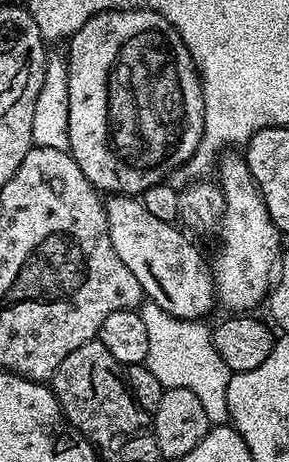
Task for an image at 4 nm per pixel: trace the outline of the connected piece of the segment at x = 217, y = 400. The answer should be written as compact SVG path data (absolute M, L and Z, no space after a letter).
M146 300L140 307L144 329L148 331L148 356L145 366L156 375L163 388L188 388L200 399L208 420L214 426L225 426L230 422L228 412L228 384L232 371L216 352L214 331L205 321L196 318L177 318Z

